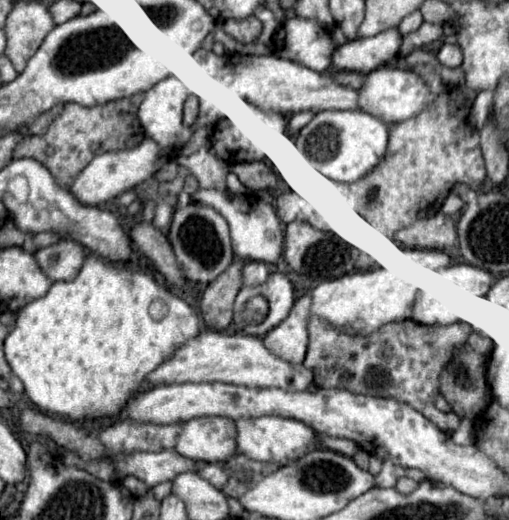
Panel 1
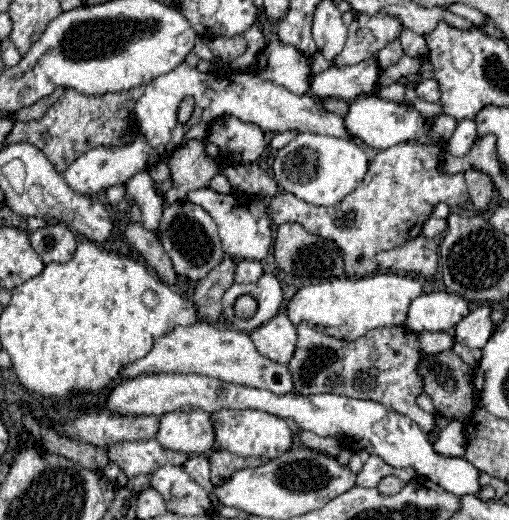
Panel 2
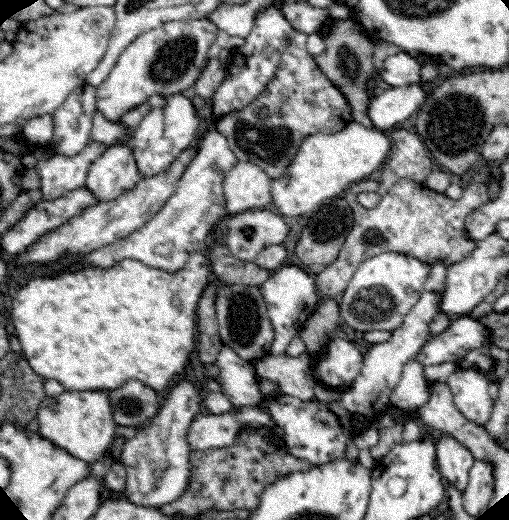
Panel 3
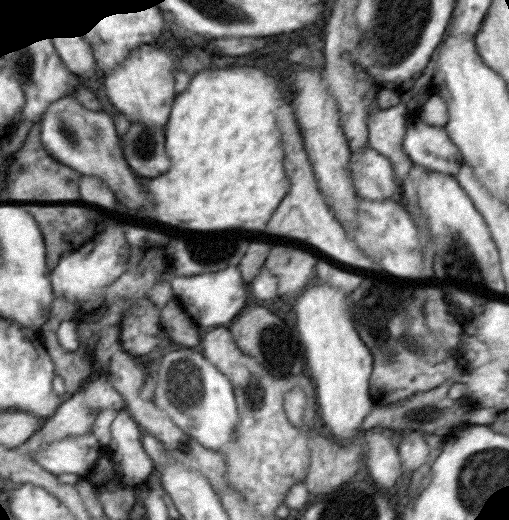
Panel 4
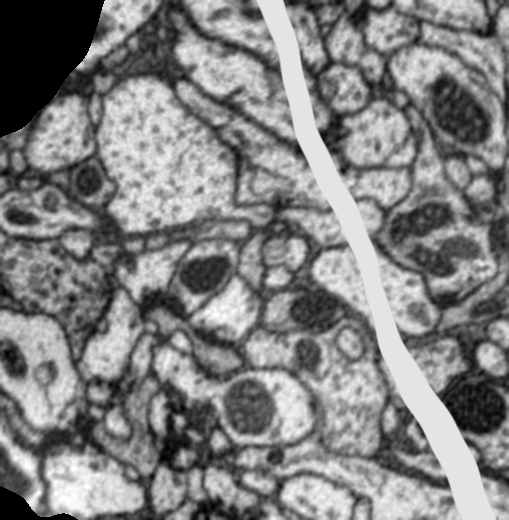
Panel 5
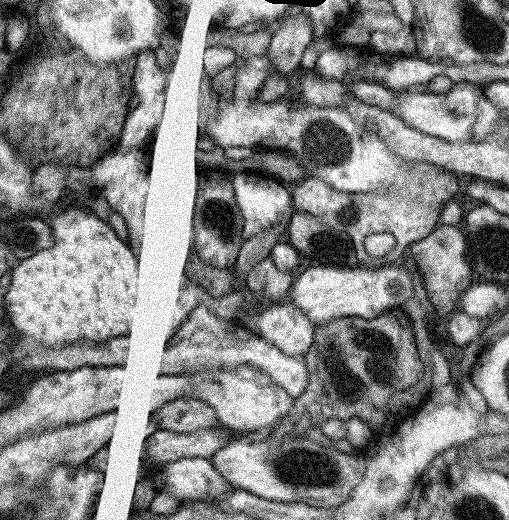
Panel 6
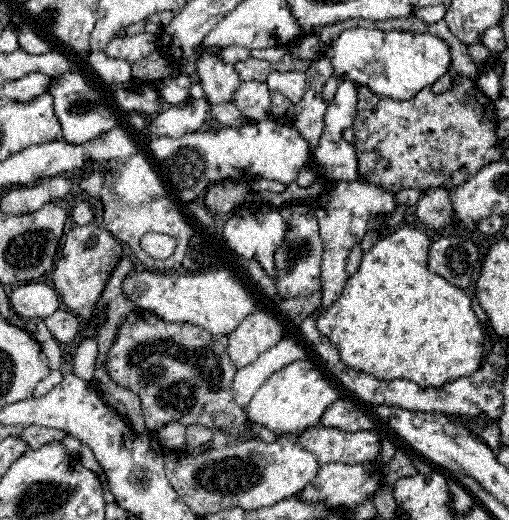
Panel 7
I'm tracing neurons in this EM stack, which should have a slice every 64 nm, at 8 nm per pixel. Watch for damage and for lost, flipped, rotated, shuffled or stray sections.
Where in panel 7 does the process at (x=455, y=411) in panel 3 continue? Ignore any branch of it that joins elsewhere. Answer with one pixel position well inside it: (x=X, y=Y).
(x=221, y=81)

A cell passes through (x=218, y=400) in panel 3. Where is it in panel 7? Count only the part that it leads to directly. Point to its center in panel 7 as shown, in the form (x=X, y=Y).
(x=408, y=197)

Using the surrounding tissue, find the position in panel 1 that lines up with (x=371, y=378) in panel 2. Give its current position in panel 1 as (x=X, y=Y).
(x=384, y=375)

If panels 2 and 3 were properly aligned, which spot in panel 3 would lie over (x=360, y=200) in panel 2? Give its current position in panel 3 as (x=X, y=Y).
(x=397, y=245)

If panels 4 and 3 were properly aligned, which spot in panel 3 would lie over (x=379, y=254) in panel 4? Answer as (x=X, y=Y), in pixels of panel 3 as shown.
(x=179, y=155)

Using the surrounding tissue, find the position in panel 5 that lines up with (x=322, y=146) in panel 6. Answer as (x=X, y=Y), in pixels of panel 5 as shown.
(x=246, y=405)

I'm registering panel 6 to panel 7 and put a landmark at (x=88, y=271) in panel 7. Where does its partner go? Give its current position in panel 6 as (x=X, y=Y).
(x=442, y=271)

